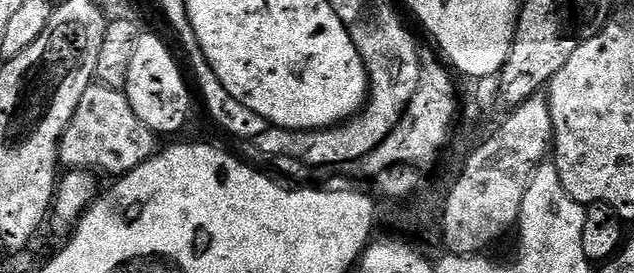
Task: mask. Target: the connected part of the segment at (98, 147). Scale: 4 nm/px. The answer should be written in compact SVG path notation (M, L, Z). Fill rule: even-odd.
M94 84L83 92L83 100L69 121L59 147L59 162L69 170L88 170L120 176L130 174L139 164L158 153L158 135L131 108L120 89Z

